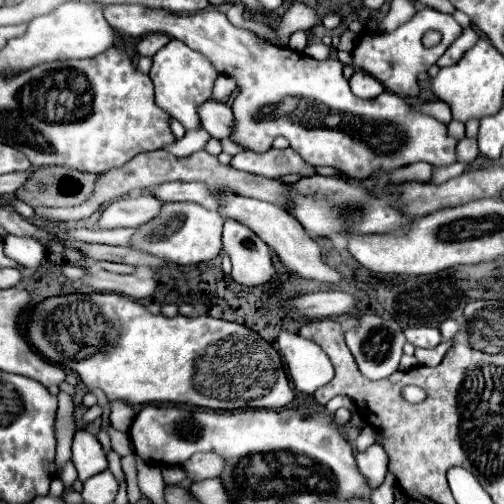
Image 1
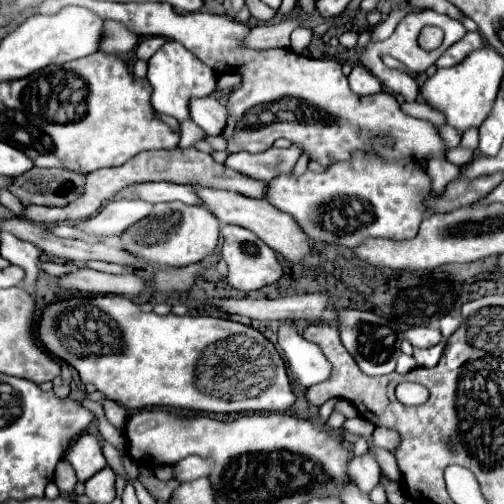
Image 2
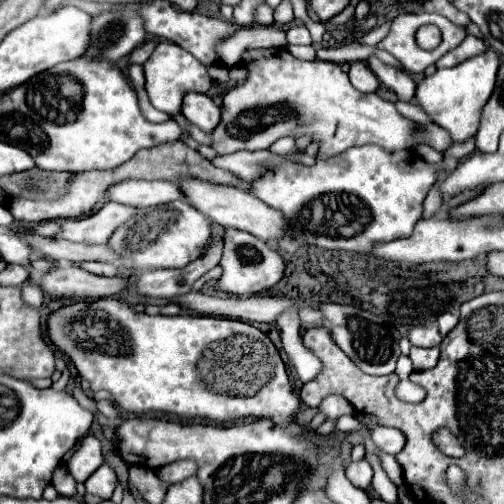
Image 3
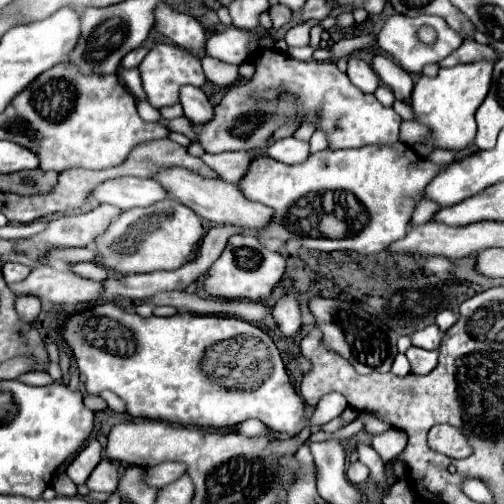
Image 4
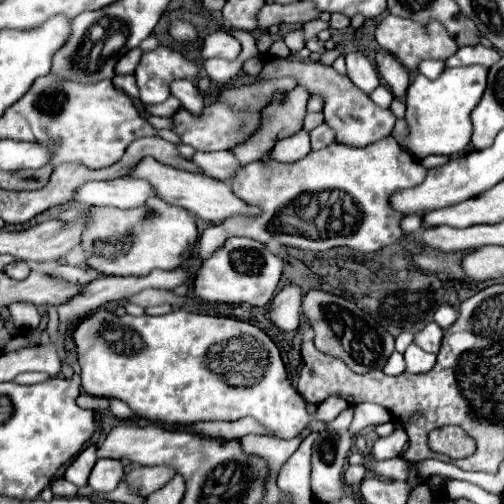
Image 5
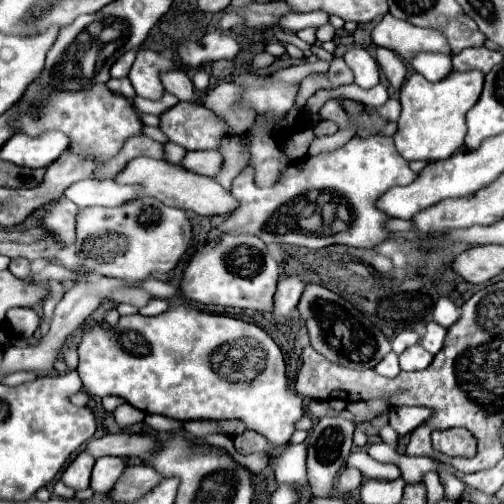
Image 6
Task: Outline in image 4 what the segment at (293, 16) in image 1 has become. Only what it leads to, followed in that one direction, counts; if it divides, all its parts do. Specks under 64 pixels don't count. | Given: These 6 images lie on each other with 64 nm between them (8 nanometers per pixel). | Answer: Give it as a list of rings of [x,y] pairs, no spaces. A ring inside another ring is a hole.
[[[230,26],[224,32],[218,32],[208,38],[206,52],[208,56],[228,64],[242,64],[246,60],[246,46],[250,40],[258,40],[254,32],[246,32]]]

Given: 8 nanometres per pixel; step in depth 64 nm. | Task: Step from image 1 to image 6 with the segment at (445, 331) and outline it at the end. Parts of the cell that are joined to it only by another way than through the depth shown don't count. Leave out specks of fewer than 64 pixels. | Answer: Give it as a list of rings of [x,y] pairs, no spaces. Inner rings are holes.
[[[440,296],[434,306],[434,320],[444,328],[452,326],[460,318],[460,308],[446,296]]]

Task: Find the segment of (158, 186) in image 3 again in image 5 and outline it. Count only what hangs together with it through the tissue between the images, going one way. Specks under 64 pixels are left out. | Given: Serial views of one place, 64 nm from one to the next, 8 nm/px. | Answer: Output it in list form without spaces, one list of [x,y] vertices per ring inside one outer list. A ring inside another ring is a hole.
[[[116,178],[104,182],[86,182],[74,192],[74,200],[86,206],[114,206],[134,208],[154,196],[152,186],[146,180]]]

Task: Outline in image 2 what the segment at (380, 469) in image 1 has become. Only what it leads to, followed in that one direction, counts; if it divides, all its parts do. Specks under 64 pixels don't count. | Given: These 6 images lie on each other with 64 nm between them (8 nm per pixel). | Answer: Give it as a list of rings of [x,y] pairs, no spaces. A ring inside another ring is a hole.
[[[366,452],[364,456],[350,460],[350,464],[348,464],[348,476],[350,476],[350,480],[352,480],[364,494],[368,494],[368,492],[378,484],[380,466],[378,466],[378,462],[374,460],[374,456]]]

